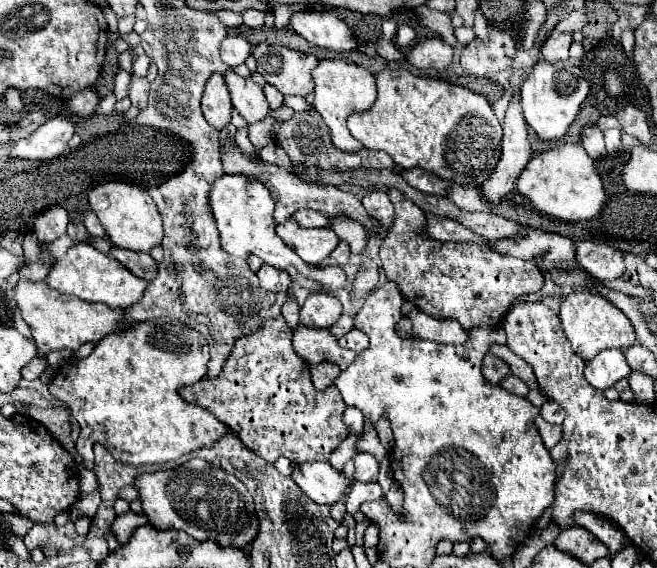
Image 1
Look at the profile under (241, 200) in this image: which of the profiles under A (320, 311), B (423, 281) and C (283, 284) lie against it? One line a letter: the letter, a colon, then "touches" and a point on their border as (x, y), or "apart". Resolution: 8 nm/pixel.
A: touches (323, 291)
B: apart
C: touches (281, 269)

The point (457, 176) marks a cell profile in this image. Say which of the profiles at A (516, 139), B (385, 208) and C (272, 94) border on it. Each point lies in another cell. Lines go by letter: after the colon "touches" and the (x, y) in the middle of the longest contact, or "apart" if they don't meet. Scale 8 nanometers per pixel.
A: touches (498, 157)
B: apart
C: apart

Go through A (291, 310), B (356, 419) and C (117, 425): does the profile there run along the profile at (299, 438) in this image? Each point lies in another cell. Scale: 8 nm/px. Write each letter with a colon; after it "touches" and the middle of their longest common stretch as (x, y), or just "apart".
A: touches (286, 323)
B: touches (343, 421)
C: touches (200, 405)

